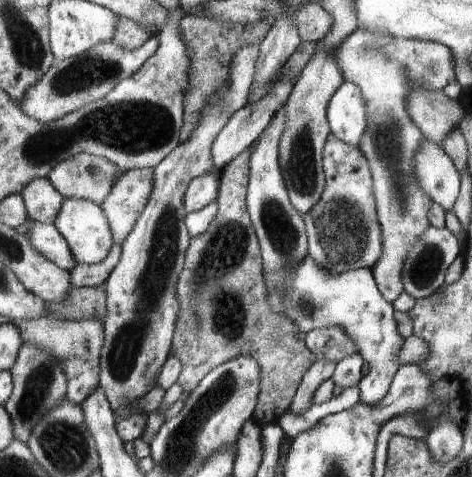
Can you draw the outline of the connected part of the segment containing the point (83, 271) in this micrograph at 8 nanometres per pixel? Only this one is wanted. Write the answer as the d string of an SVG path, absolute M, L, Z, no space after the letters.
M112 245L109 255L101 263L77 264L69 272L73 286L102 286L112 269L119 263L121 251L122 245Z

